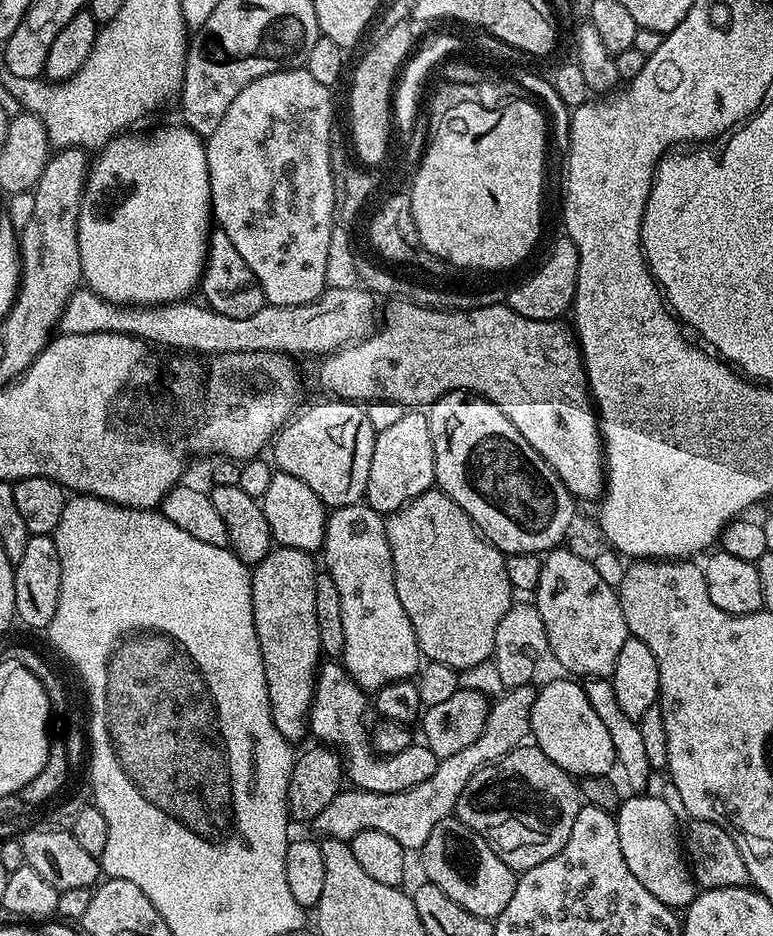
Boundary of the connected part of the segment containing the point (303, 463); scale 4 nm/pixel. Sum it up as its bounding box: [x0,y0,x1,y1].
[270,398,377,509]

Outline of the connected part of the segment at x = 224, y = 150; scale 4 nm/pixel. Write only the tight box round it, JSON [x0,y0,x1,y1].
[204,67,338,306]

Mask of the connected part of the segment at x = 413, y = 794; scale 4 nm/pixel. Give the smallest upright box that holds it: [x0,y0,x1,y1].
[314,683,537,850]

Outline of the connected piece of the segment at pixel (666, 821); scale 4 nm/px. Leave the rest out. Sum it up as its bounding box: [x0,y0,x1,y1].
[614,794,698,910]

